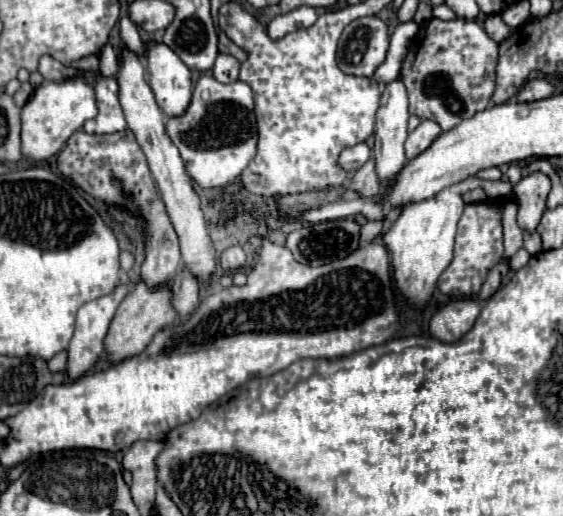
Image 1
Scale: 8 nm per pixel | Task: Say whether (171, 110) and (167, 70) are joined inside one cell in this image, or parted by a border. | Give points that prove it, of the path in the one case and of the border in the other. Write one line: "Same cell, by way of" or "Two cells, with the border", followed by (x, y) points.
Same cell, by way of (169, 90)

